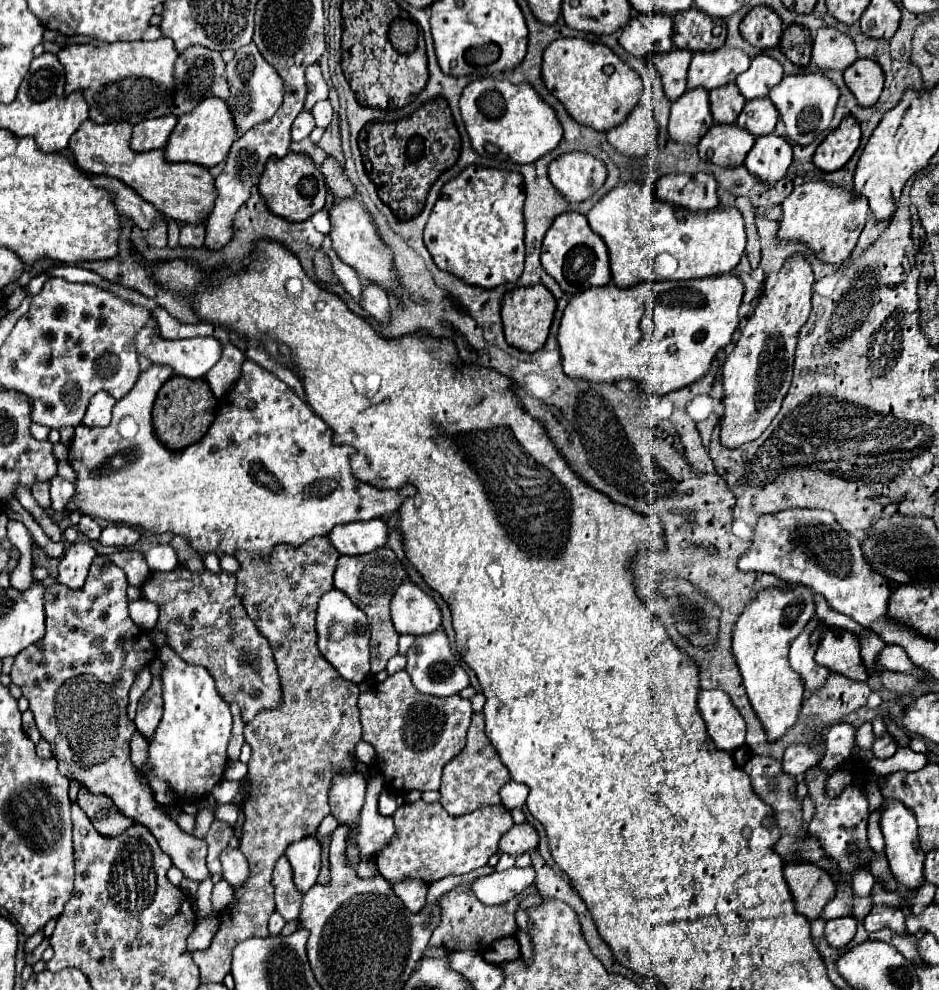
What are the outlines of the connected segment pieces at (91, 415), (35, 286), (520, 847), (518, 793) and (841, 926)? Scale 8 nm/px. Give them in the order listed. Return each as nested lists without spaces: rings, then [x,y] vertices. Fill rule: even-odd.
[[[97,392],[89,406],[87,406],[87,412],[85,412],[85,418],[81,424],[85,426],[95,426],[95,428],[103,428],[103,426],[109,426],[111,422],[111,408],[115,406],[115,398],[109,396],[107,392]]]
[[[45,273],[35,276],[26,286],[27,296],[37,295],[41,291],[43,284],[47,279],[49,279],[49,275]]]
[[[523,822],[523,824],[515,824],[499,842],[499,852],[505,852],[505,854],[513,854],[513,856],[519,856],[523,852],[531,852],[535,850],[539,844],[539,834],[537,830]]]
[[[511,780],[501,788],[501,798],[503,798],[503,804],[507,808],[511,808],[511,810],[521,808],[525,804],[525,798],[527,798],[527,786]]]
[[[843,916],[843,918],[835,918],[835,920],[829,920],[827,926],[825,926],[825,936],[827,936],[827,942],[833,946],[833,948],[843,948],[847,946],[853,936],[857,932],[857,920],[853,916]]]

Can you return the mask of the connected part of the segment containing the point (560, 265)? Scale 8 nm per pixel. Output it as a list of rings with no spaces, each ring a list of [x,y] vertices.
[[[579,212],[559,214],[553,220],[553,226],[547,230],[543,240],[541,264],[545,272],[553,276],[567,294],[577,294],[591,286],[605,286],[611,280],[607,246],[599,238],[599,234],[593,234],[591,226],[587,224],[587,218]]]

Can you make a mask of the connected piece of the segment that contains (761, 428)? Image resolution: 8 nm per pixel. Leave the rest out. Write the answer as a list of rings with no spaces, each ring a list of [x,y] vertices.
[[[789,256],[783,268],[773,276],[773,282],[767,286],[767,290],[759,296],[759,304],[749,316],[735,350],[727,356],[723,364],[725,412],[721,418],[721,444],[725,448],[737,448],[757,440],[777,416],[791,386],[797,334],[811,312],[813,282],[813,270],[805,256]]]

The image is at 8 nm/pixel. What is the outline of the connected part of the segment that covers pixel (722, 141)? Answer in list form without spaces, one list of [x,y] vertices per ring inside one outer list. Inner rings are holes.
[[[713,124],[699,142],[699,156],[721,166],[743,164],[755,138],[737,124]]]

